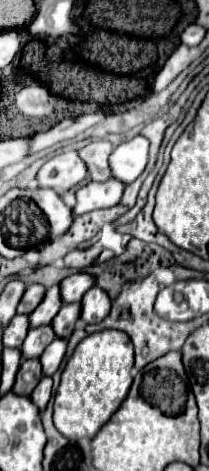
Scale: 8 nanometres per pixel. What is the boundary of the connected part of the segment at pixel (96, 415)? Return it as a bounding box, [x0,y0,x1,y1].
[54,330,134,442]

